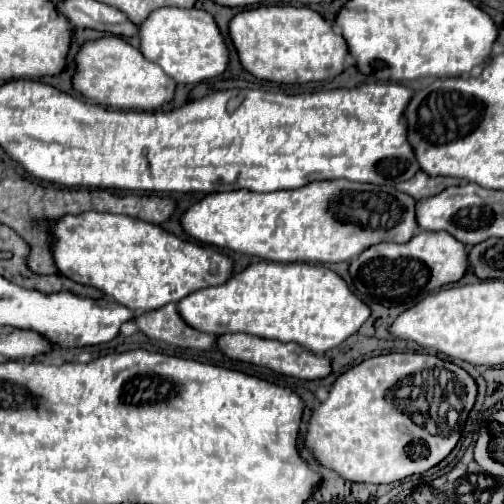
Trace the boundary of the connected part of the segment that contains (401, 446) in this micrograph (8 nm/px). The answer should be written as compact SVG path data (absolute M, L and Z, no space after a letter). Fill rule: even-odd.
M385 354L343 372L333 382L327 400L313 410L303 440L305 448L321 466L349 482L389 484L433 468L461 436L459 416L429 416L419 406L419 388L429 382L429 366L441 366L441 362L431 354ZM409 374L413 374L413 422L389 396L389 388Z

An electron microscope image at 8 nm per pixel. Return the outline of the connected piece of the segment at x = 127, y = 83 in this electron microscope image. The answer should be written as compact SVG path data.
M105 36L85 42L75 56L75 74L71 78L73 88L95 104L111 108L153 110L171 100L175 82L165 72L143 58L143 54L127 44L119 36Z

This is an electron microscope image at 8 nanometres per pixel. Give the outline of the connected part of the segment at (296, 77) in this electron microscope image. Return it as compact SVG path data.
M265 4L243 10L229 20L229 38L241 66L249 74L277 84L303 84L333 78L341 72L347 56L341 34L335 34L319 12L305 6Z

